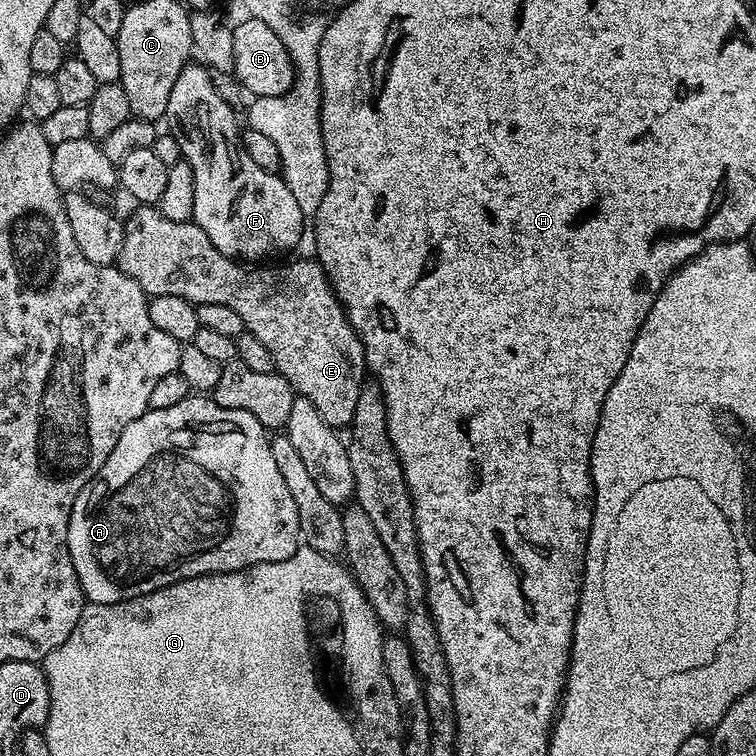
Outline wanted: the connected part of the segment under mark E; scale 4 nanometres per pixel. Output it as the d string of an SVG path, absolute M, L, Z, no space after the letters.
M140 206L135 210L137 212L132 217L124 220L122 250L116 259L120 271L134 278L149 298L174 294L174 298L186 298L186 302L194 305L210 302L217 306L230 306L230 310L242 317L245 332L254 334L254 338L270 350L275 371L290 382L292 391L313 404L322 422L337 430L347 429L354 418L354 406L358 406L360 389L366 383L364 347L339 298L332 291L332 284L319 260L292 260L289 264L264 262L253 266L222 254L222 250L206 238L206 230L192 220L170 222L170 218L163 216L156 206Z

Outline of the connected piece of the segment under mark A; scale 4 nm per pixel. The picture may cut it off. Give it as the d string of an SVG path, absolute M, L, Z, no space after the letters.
M190 394L175 406L166 406L166 410L149 408L134 422L130 422L130 426L122 430L122 438L118 438L118 446L110 450L110 458L106 458L100 473L94 479L88 480L78 494L72 507L68 527L70 558L78 574L80 589L84 591L84 599L90 604L113 604L138 598L142 594L150 594L154 590L195 576L233 572L266 562L282 562L290 558L290 554L294 554L301 544L298 506L294 506L294 497L290 495L290 489L286 487L286 481L274 462L269 429L264 428L262 422L254 418L254 414L246 414L246 410L223 408L204 394Z

